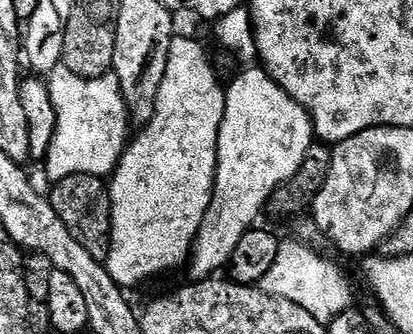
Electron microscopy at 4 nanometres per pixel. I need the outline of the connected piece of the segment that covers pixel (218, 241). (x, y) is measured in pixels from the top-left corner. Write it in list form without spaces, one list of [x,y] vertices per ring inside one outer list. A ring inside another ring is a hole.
[[[264,68],[249,69],[241,73],[225,89],[225,114],[217,140],[217,174],[213,184],[213,198],[207,207],[207,215],[193,241],[191,260],[188,262],[189,273],[194,282],[204,281],[228,266],[235,247],[239,247],[239,239],[249,229],[258,224],[257,216],[268,206],[269,196],[279,185],[291,181],[295,171],[309,154],[315,144],[313,120],[309,113],[279,83],[275,83]]]

